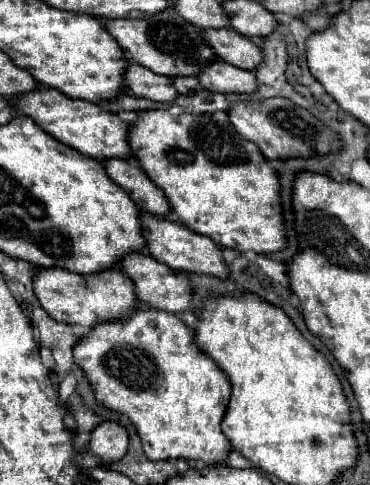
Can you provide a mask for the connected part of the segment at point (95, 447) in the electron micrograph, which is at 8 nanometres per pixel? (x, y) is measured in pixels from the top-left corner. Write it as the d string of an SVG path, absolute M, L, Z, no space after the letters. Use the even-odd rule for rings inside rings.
M102 421L92 431L88 449L90 453L98 455L104 463L120 461L128 451L128 431L116 421Z

